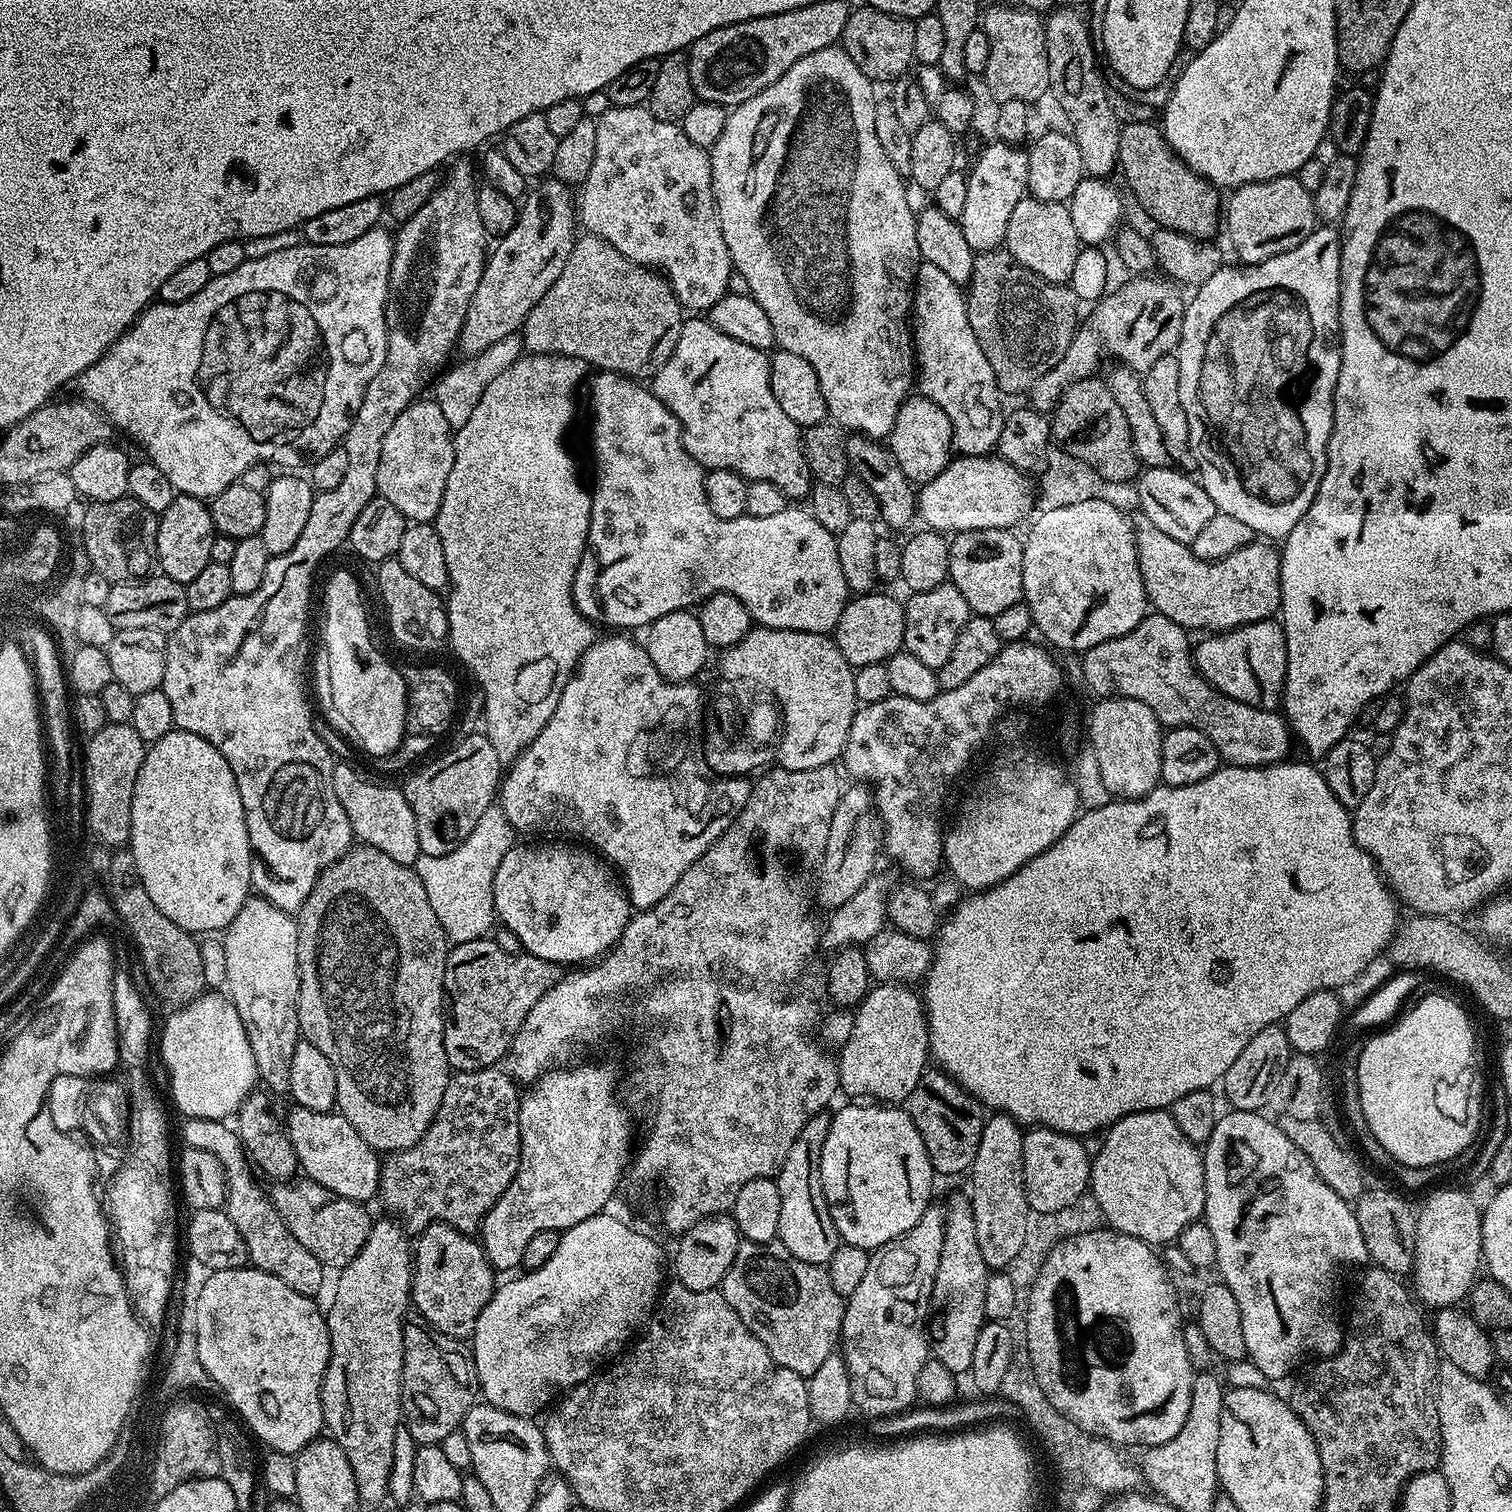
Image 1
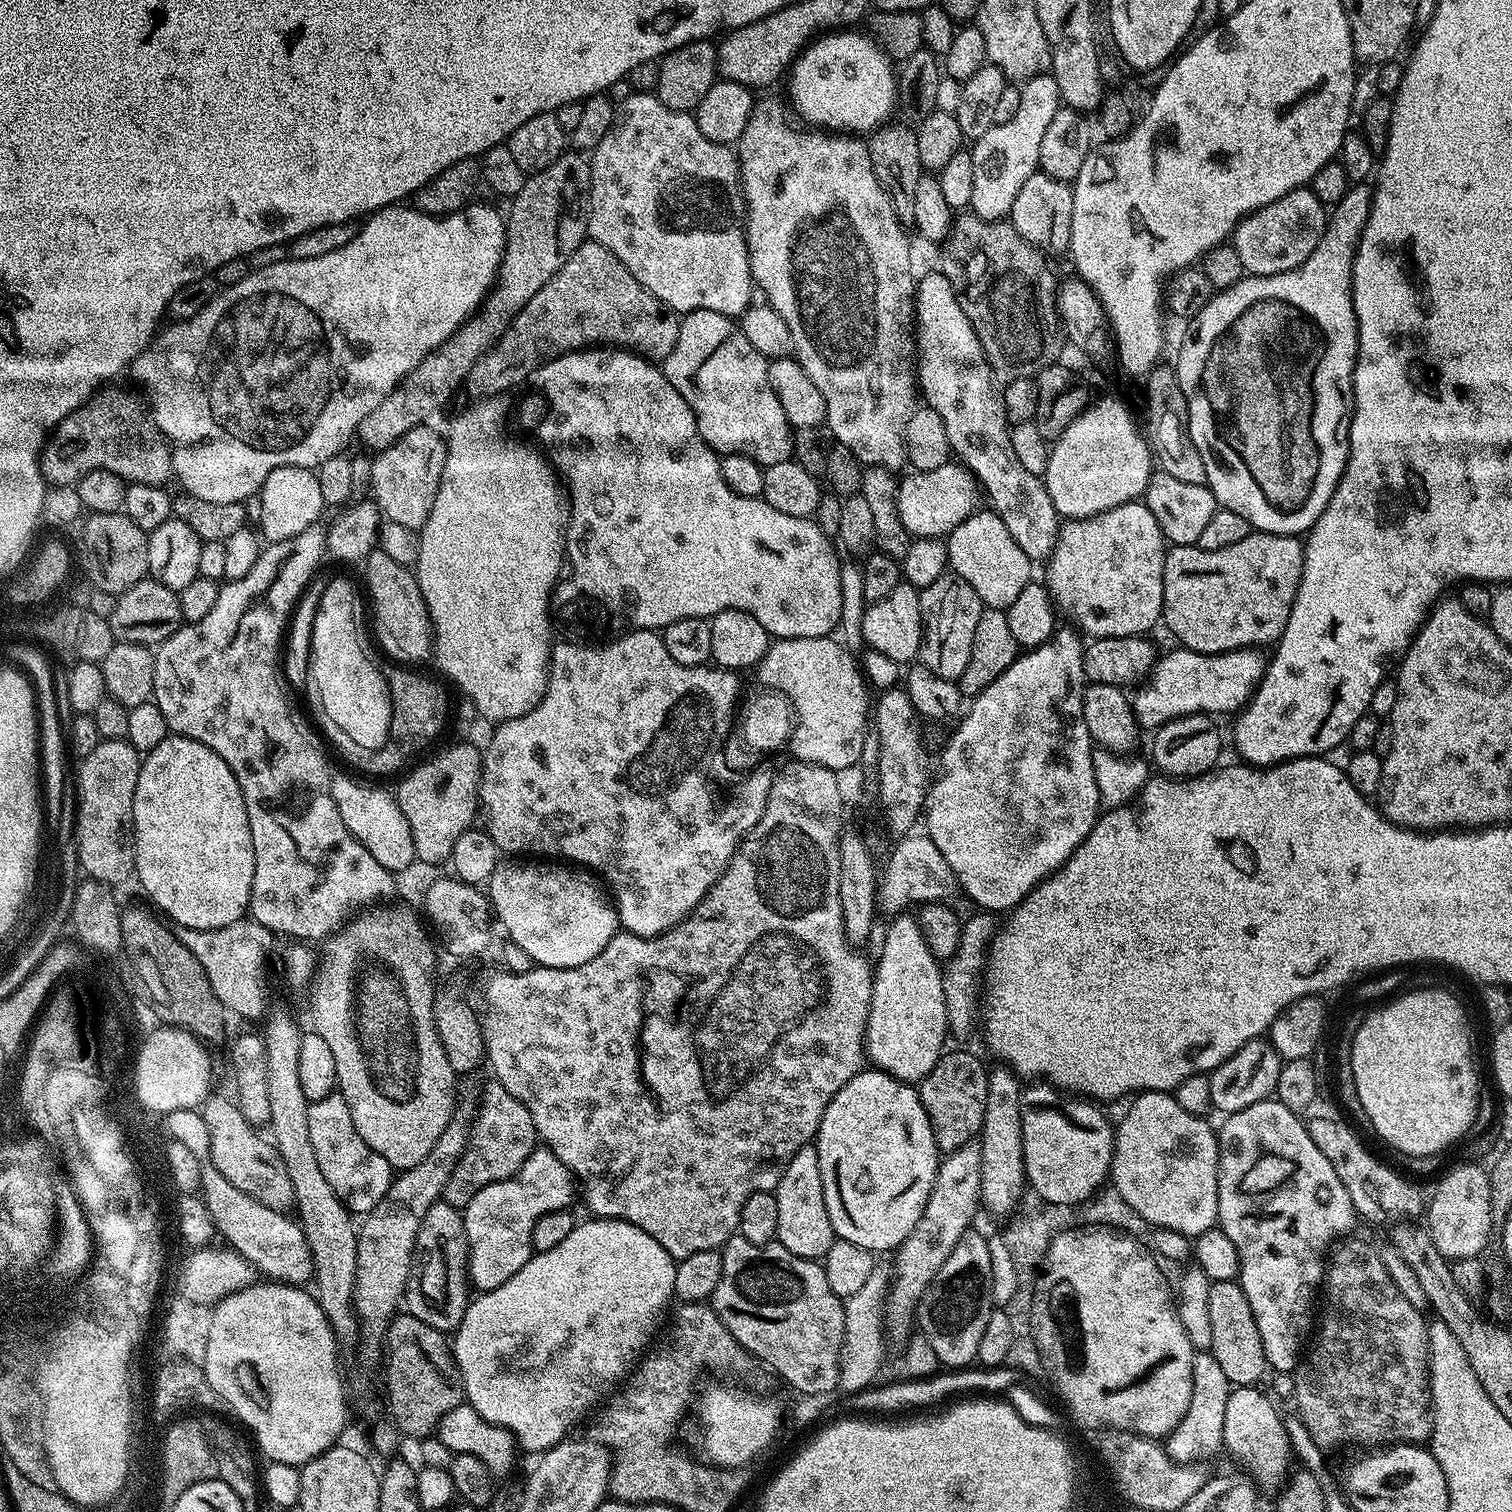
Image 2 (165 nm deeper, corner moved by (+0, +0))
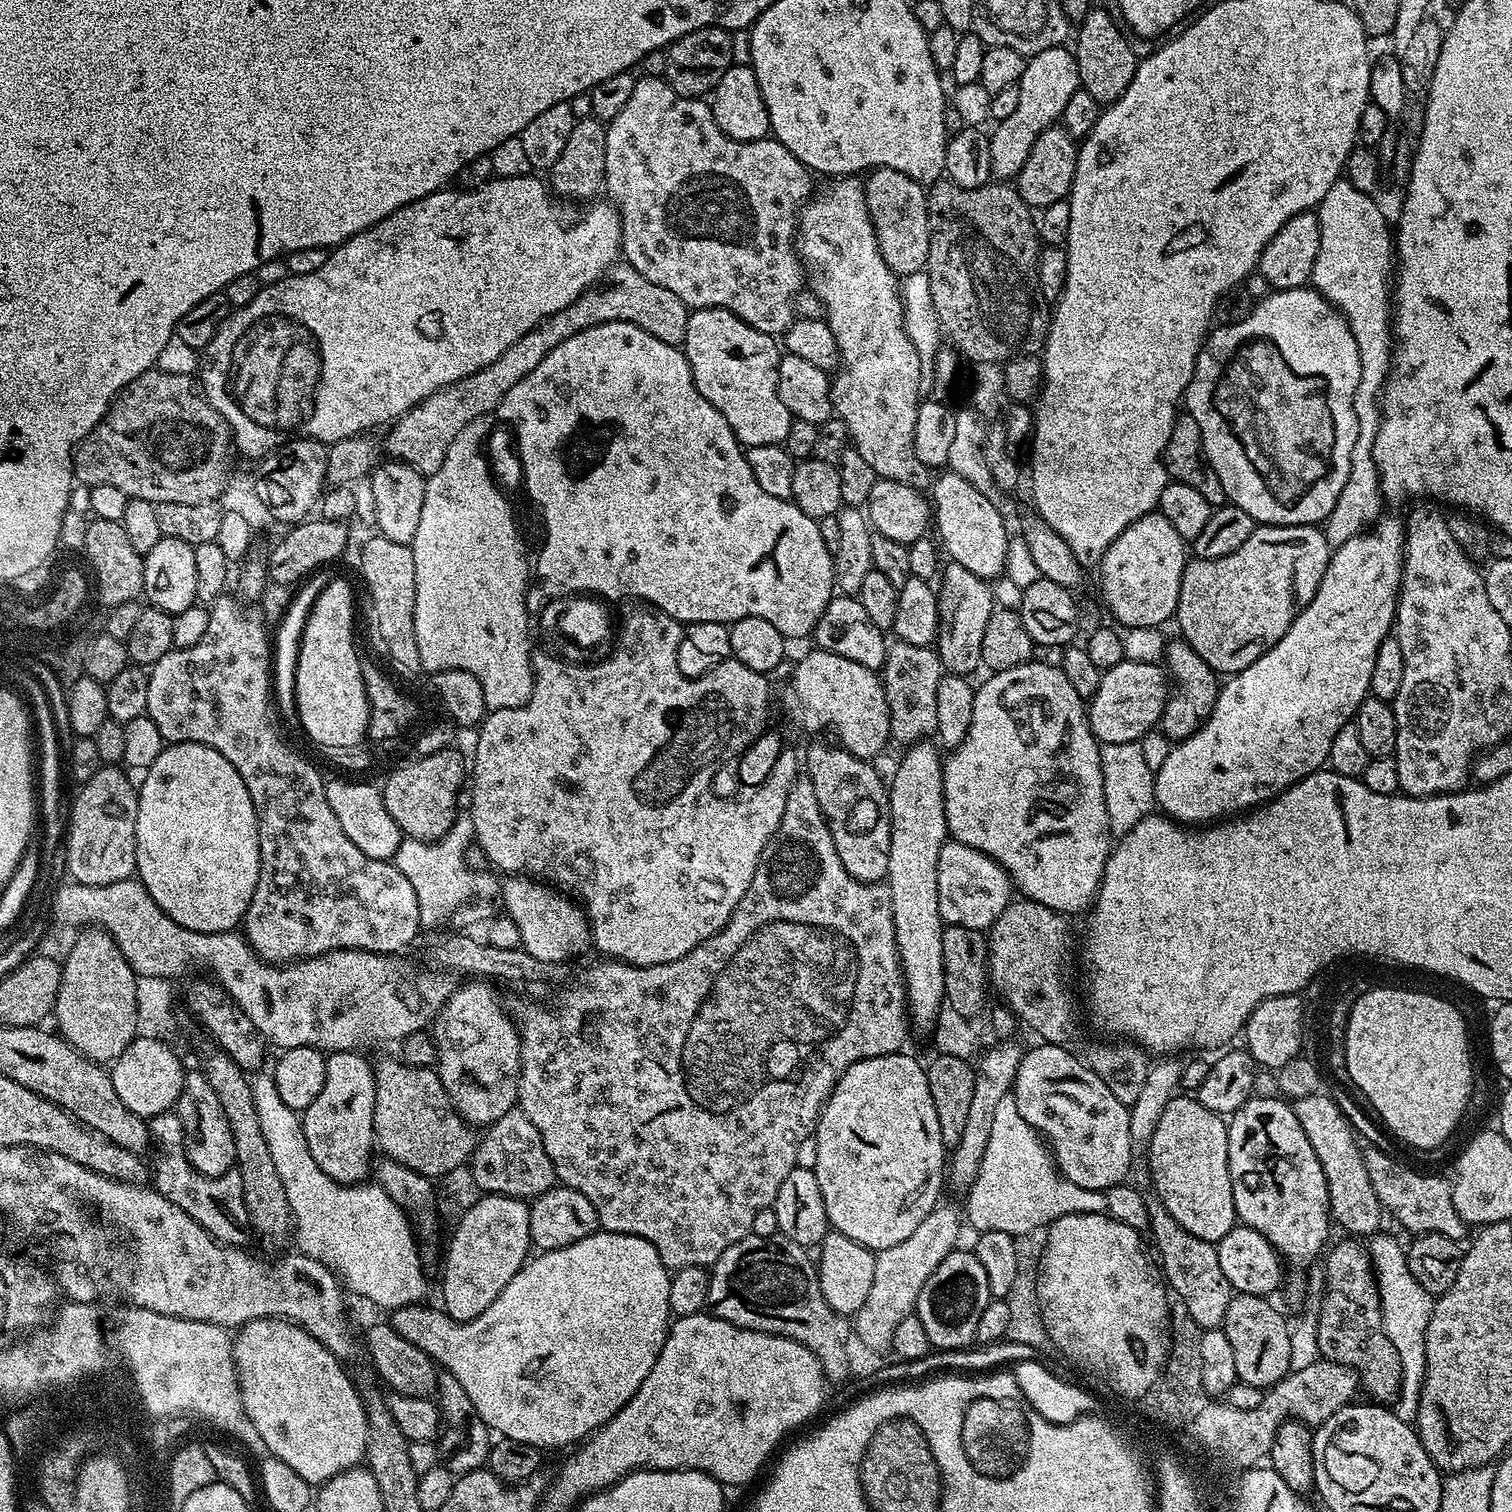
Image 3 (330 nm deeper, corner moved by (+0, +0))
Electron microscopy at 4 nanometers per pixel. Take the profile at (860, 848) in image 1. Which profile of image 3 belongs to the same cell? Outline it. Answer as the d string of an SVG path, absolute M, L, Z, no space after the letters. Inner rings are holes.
M896 640L889 643L886 662L882 669L886 706L890 710L891 739L919 742L929 739L938 726L938 682L942 675L940 655L935 647L914 646L910 642Z

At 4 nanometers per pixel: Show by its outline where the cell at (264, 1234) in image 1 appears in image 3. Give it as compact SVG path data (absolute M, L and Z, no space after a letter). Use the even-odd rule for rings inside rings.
M169 1110L151 1117L151 1139L161 1147L160 1157L156 1160L156 1184L155 1191L166 1197L174 1206L178 1206L198 1226L202 1226L214 1239L225 1246L240 1246L244 1239L250 1236L250 1221L248 1211L244 1205L242 1194L242 1178L240 1173L233 1170L225 1176L204 1176L197 1172L188 1160L184 1152L183 1143L168 1140L168 1128L179 1129L180 1120L175 1111Z

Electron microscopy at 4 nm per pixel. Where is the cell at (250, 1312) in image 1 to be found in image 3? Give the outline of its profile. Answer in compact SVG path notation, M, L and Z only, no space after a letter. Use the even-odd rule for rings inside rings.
M283 1318L252 1320L235 1333L232 1356L236 1360L240 1397L244 1403L244 1414L247 1423L252 1423L253 1430L260 1435L261 1442L268 1447L267 1451L282 1462L286 1462L286 1466L290 1466L290 1470L295 1470L298 1474L302 1474L302 1478L306 1478L308 1484L313 1486L325 1484L327 1480L334 1478L339 1472L345 1472L348 1468L355 1468L365 1459L367 1422L366 1414L364 1413L364 1401L360 1398L357 1385L352 1385L351 1378L344 1373L345 1365L337 1360L334 1354L330 1354L330 1350L326 1350L326 1346L322 1346L322 1342L318 1342L318 1338L314 1338L305 1328L300 1328L297 1324L292 1323L291 1320Z

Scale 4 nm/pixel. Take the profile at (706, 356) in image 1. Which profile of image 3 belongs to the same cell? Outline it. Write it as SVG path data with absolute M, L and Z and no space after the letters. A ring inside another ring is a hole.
M698 308L688 317L682 351L688 359L692 381L702 394L702 398L709 400L724 415L730 430L741 445L748 448L767 444L783 445L784 439L790 434L794 417L790 410L786 410L786 402L778 398L776 389L776 367L782 355L777 337L762 334L762 330L754 330L754 326L742 322L742 318L738 318L725 308Z

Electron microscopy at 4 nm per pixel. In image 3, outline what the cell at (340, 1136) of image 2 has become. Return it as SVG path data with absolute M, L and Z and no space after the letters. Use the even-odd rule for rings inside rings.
M352 1058L326 1059L326 1082L322 1082L322 1094L310 1102L310 1106L302 1113L306 1146L310 1146L310 1154L314 1154L314 1162L322 1166L322 1170L330 1178L341 1184L359 1184L369 1179L374 1168L372 1148L374 1152L374 1098L376 1097L376 1074L373 1061L348 1060Z

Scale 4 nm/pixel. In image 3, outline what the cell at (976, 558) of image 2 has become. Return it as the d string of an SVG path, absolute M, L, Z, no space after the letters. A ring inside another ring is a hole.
M947 470L935 477L930 496L934 501L934 528L940 531L938 540L947 559L958 566L966 566L966 570L970 570L970 574L978 574L978 578L995 581L995 576L1004 571L1010 539L1010 532L1004 525L1005 513L996 508L992 499L982 494L982 490L974 490L966 478L958 478L958 474Z

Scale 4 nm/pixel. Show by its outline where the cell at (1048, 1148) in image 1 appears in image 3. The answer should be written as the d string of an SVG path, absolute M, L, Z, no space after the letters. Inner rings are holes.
M1037 1043L1037 1048L1028 1048L1022 1062L1018 1066L1018 1074L1014 1085L1014 1095L1018 1111L1026 1122L1039 1132L1046 1141L1056 1171L1062 1173L1074 1186L1082 1186L1086 1190L1105 1191L1116 1184L1123 1184L1129 1179L1134 1163L1132 1143L1130 1142L1129 1105L1118 1102L1110 1086L1085 1066L1083 1059L1076 1056L1063 1044Z

